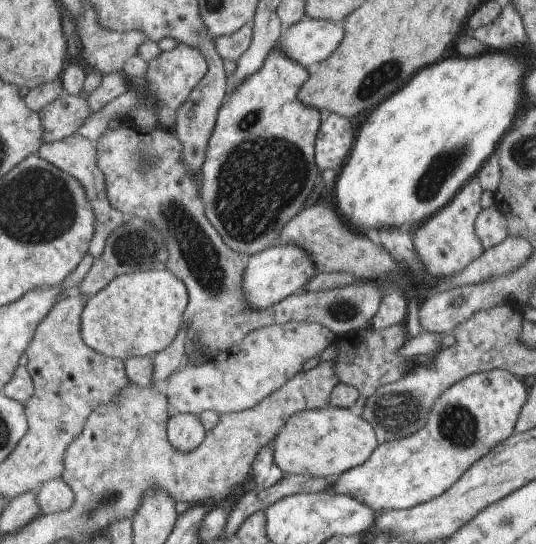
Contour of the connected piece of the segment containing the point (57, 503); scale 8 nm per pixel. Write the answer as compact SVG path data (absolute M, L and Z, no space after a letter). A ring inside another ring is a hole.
M63 477L45 483L39 489L37 497L39 497L37 501L39 501L39 505L41 505L45 515L69 511L75 505L75 501L77 501L77 495L75 495L73 487Z

